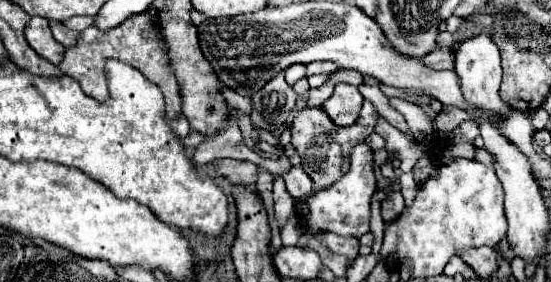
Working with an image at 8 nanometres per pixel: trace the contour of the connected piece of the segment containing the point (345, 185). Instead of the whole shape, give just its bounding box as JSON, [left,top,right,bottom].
[297,143,376,248]

